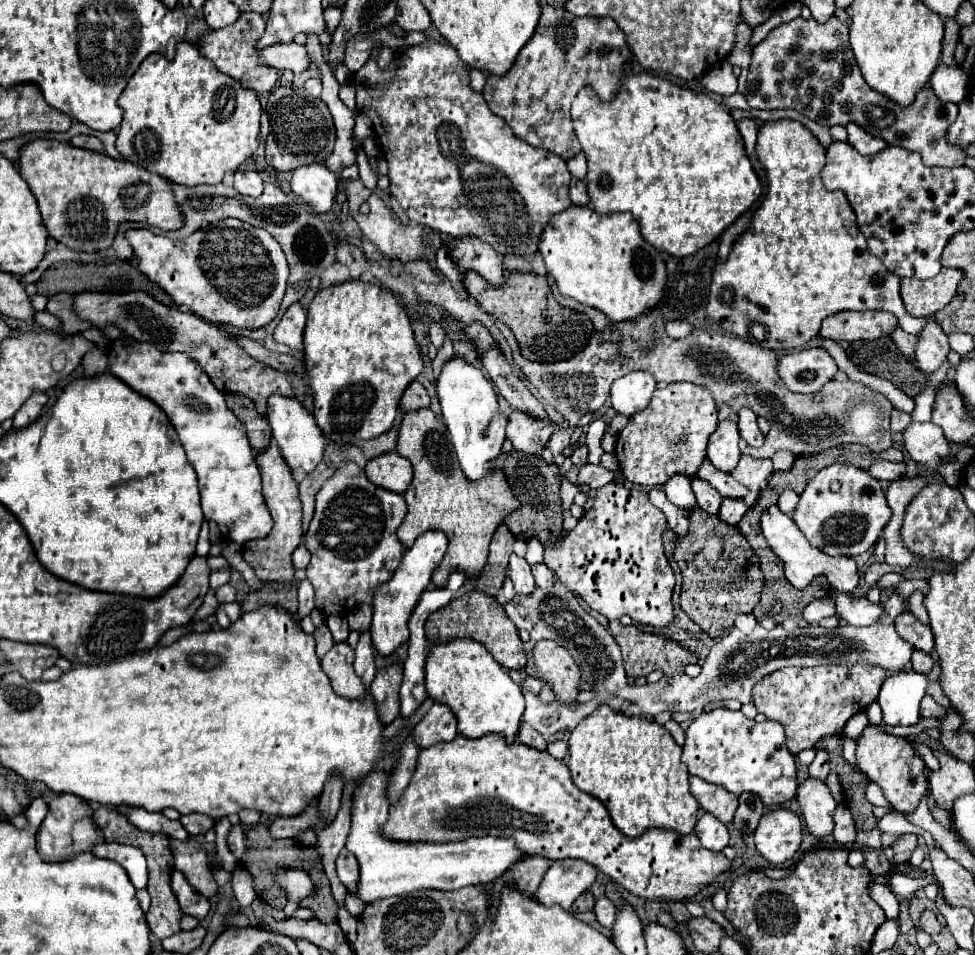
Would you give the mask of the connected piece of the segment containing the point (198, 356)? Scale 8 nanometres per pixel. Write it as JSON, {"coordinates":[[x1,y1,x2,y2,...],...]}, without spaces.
{"coordinates":[[82,292,76,296,76,312,92,322,96,328,110,326,114,322,116,328,126,332,128,336,148,342,156,346,162,352,184,352,192,360,200,364,200,368,208,374,210,382,224,394,242,394,248,396,254,404,260,416,266,416,268,410,268,398,272,394,294,398,292,384,286,374,264,366,262,362,250,358,238,344,232,334,228,334,222,326,206,322,204,318,198,318,192,312,182,312,180,308,168,308,162,302,154,300,146,292,124,292,124,294,112,294,112,292]]}

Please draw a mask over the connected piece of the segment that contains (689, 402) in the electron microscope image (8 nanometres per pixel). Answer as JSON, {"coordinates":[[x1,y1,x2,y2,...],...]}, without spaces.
{"coordinates":[[674,382,656,388,650,404,630,418,628,426,618,434,614,454,626,480,640,486,662,486,674,474,696,474,706,458,706,444,716,426,718,418,712,394,690,382]]}

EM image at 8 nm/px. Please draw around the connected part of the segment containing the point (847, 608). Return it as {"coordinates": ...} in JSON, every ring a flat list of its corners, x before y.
{"coordinates":[[832,592,830,596,836,602,838,618,844,620,846,624,852,624,852,626,870,626,882,614,882,606,880,604,872,604,866,598,852,600,848,594,840,594,840,592]]}

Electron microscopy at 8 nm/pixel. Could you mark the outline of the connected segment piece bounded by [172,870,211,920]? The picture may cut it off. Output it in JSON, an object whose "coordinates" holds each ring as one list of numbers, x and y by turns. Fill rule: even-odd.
{"coordinates":[[174,870,174,874,172,874,172,890,174,890,184,914,202,920,209,913,211,904,208,898,202,896,200,892,192,890,192,886,184,878,184,874,178,870]]}

